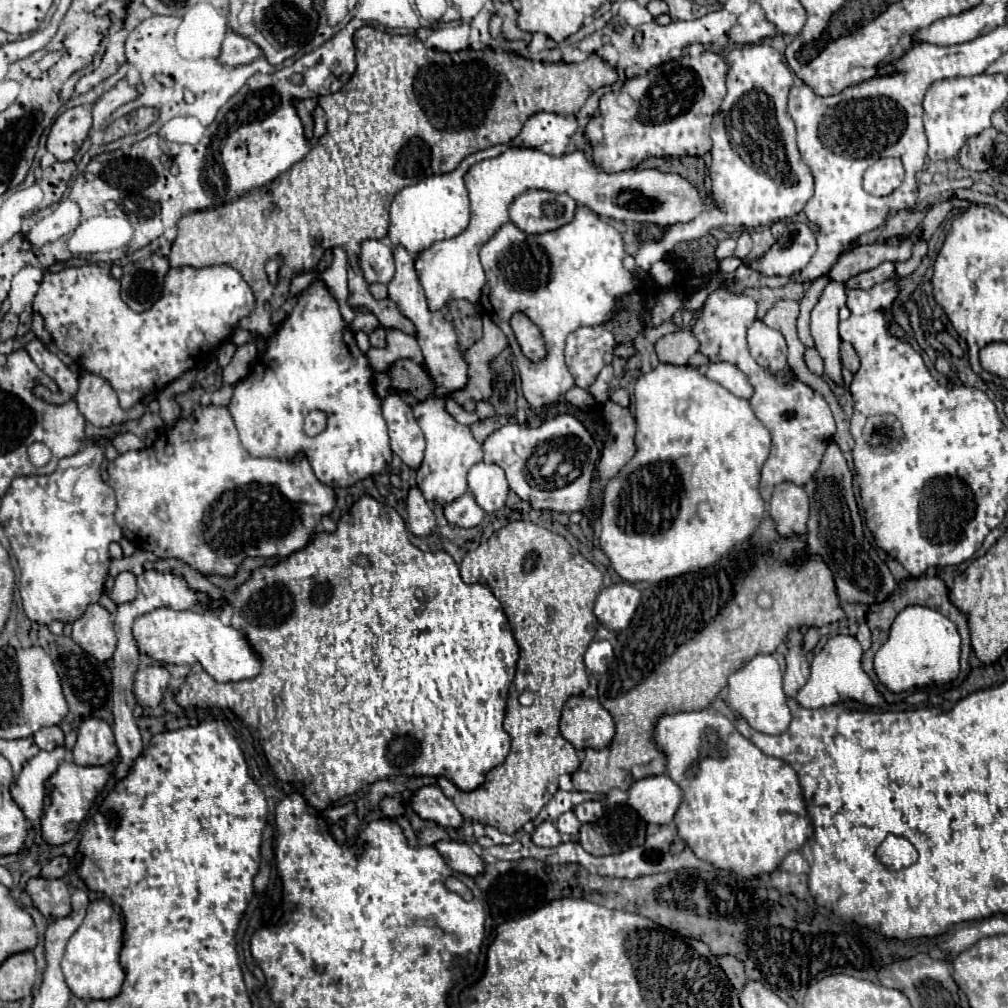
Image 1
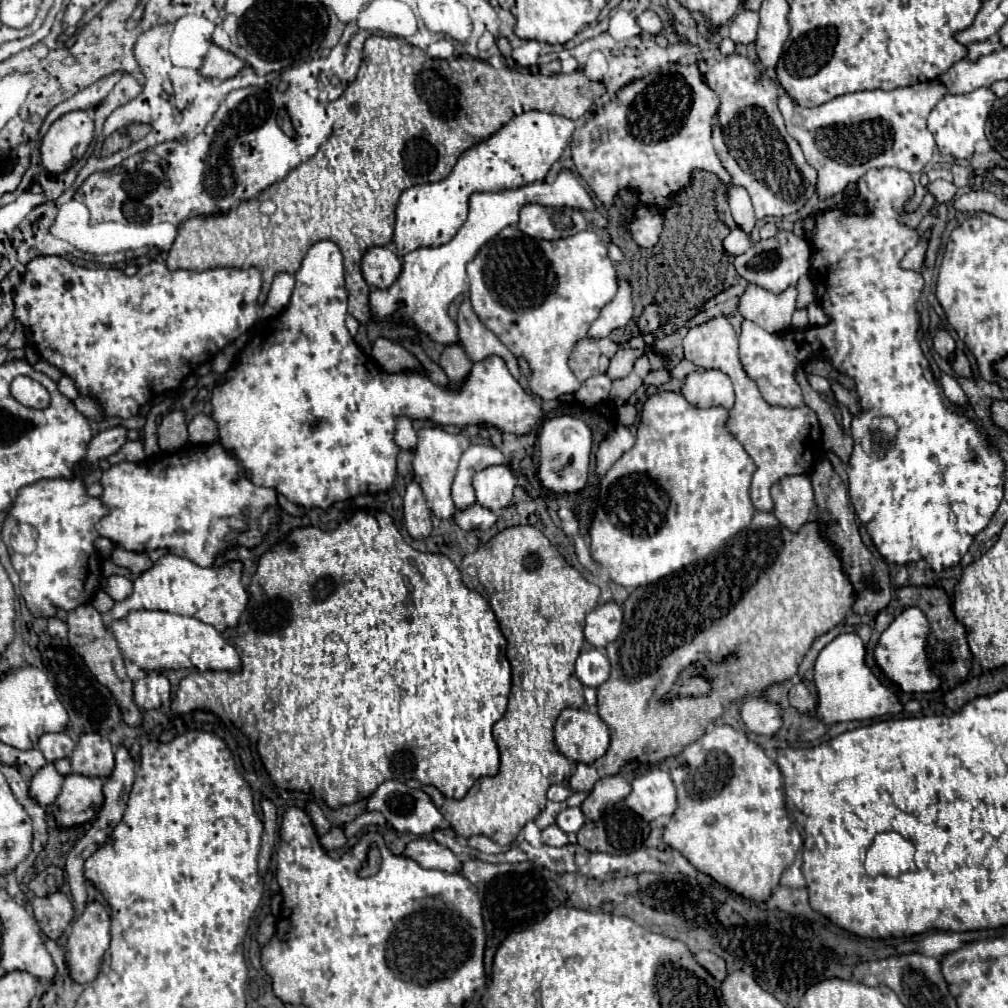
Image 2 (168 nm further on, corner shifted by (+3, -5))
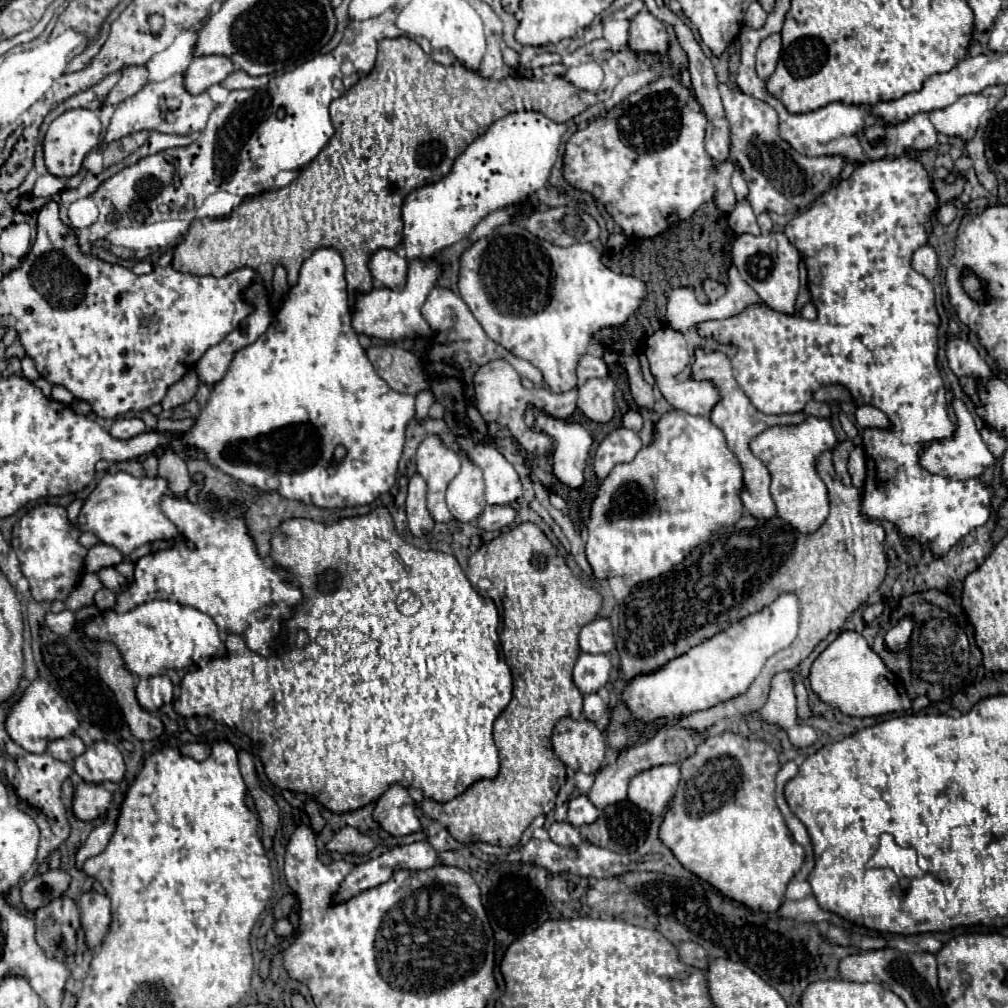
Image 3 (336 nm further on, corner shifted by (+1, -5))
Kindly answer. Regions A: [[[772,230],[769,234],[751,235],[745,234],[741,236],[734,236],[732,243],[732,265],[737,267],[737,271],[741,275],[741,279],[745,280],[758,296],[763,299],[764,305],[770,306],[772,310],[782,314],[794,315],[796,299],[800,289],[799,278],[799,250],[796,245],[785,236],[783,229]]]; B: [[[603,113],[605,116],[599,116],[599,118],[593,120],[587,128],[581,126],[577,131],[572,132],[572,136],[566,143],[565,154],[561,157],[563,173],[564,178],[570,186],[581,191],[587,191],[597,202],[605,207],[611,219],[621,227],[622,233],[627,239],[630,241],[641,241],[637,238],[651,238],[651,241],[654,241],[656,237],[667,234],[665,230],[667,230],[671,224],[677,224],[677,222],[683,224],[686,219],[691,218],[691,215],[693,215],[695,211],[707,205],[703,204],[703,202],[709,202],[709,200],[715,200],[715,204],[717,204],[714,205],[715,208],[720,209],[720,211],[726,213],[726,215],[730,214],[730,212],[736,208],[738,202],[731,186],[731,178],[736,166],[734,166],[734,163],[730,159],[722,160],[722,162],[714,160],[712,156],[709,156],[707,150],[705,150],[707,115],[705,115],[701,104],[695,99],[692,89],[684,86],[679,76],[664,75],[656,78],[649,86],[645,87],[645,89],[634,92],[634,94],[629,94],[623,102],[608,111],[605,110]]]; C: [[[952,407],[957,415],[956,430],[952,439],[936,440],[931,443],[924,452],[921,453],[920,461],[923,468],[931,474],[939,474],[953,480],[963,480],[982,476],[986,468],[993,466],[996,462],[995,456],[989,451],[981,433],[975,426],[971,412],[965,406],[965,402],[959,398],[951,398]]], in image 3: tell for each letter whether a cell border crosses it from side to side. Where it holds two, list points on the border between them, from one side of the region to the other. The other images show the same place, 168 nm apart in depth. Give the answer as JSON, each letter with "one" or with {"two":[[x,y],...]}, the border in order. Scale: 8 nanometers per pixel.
{"A":"one","B":"one","C":"one"}

